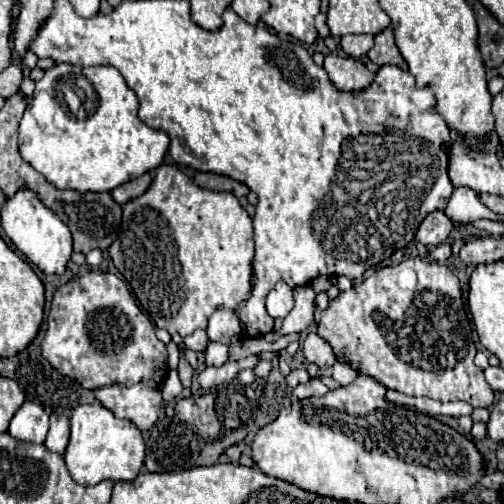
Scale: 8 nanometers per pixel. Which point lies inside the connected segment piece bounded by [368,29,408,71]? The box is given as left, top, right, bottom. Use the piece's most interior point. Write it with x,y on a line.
384,52

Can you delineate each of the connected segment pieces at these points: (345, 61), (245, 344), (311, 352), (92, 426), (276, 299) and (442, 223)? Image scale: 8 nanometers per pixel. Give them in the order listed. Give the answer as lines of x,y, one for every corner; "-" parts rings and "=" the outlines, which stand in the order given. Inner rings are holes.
336,53
326,55
324,69
328,71
330,81
340,91
362,91
374,83
374,73
368,67
352,57
340,57
=
300,333
290,334
290,337
282,337
274,343
268,343
266,339
258,337
258,339
240,339
236,343
232,343
232,351
230,351
230,361
234,359
242,359
242,357
250,357
250,355
258,355
258,353
264,353
264,351
280,351
284,349
290,343
294,341
299,341
=
308,331
308,335
302,339
302,351
308,361
324,361
324,367
334,365
336,361
332,347
316,331
=
98,403
78,405
70,417
70,443
64,453
66,467
72,479
80,485
96,485
104,479
134,481
144,465
144,439
140,429
128,421
118,419
114,413
=
278,281
268,297
266,297
266,311
274,317
274,319
284,319
290,309
294,307
294,299
292,299
292,289
284,283
284,281
=
432,211
430,215
424,217
416,231
416,241
424,245
440,245
452,231
452,221
444,215
444,211

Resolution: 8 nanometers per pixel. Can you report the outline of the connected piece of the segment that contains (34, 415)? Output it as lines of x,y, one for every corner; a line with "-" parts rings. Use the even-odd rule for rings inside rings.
26,401
12,417
8,433
18,441
28,441
28,443
36,443
36,445
44,443
46,433
48,433
46,411
40,405

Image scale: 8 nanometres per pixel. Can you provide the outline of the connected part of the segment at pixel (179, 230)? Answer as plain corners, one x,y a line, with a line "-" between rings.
162,163
154,171
154,181
146,193
128,201
122,215
122,227
118,239
110,245
108,253
114,267
130,283
144,311
152,317
156,327
168,333
186,337
198,327
206,327
208,317
218,307
236,309
250,293
252,275
250,263
254,257
252,219
238,203
234,193
212,191
198,187
176,163

